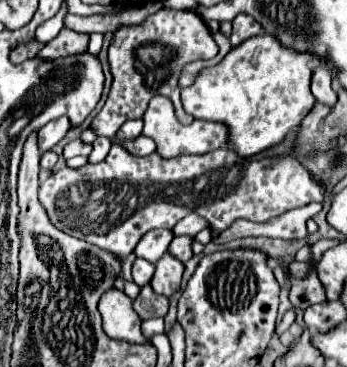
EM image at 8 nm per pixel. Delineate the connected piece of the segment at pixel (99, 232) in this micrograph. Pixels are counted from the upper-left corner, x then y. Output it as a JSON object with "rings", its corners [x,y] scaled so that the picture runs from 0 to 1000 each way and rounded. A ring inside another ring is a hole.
{"rings":[[[326,392],[320,414],[308,420],[308,431],[303,431],[297,441],[285,441],[285,447],[245,447],[245,452],[233,452],[233,458],[199,458],[199,452],[187,452],[187,458],[153,469],[153,474],[118,501],[118,512],[112,512],[112,545],[118,545],[124,567],[135,572],[135,583],[141,583],[141,599],[147,599],[170,627],[182,627],[182,632],[193,632],[199,643],[216,643],[216,649],[228,649],[228,654],[251,654],[256,665],[274,665],[274,670],[285,670],[285,676],[297,676],[297,681],[308,681],[308,687],[320,687],[320,692],[331,692],[331,698],[343,698],[343,703],[372,698],[418,632],[429,632],[429,627],[441,627],[441,621],[487,621],[487,627],[493,627],[522,594],[533,594],[533,589],[550,583],[550,578],[585,589],[585,594],[602,605],[602,627],[608,627],[614,638],[631,638],[631,632],[654,627],[654,621],[660,621],[677,599],[689,599],[689,594],[718,599],[718,605],[769,605],[775,594],[793,594],[793,589],[804,589],[804,583],[816,583],[816,578],[827,578],[827,572],[867,567],[867,561],[896,556],[896,550],[931,550],[931,540],[937,540],[937,507],[919,501],[919,496],[896,480],[896,469],[890,469],[856,431],[844,431],[844,425],[781,425],[781,431],[752,431],[752,436],[718,436],[718,431],[695,431],[695,425],[689,425],[677,409],[666,409],[666,403],[637,403],[637,409],[597,414],[597,420],[585,420],[585,425],[516,425],[516,431],[481,436],[481,431],[458,425],[452,414],[418,425],[418,431],[401,431],[401,425],[372,420],[372,414],[366,414],[354,398],[343,398],[343,392]]]}

